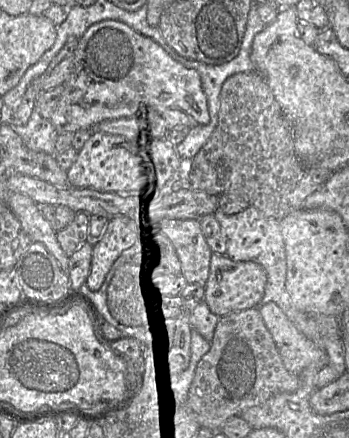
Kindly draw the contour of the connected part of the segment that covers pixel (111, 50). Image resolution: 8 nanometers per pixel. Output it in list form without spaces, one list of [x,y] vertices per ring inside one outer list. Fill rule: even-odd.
[[[104,20],[90,26],[85,33],[78,40],[77,47],[73,54],[74,64],[72,72],[66,81],[62,84],[63,93],[57,104],[57,108],[54,111],[50,121],[53,123],[58,133],[76,133],[79,130],[90,130],[98,123],[105,120],[114,120],[119,118],[143,118],[148,114],[155,112],[161,112],[166,110],[181,110],[191,116],[196,125],[206,125],[210,123],[210,115],[208,110],[207,97],[203,91],[201,78],[198,72],[194,69],[188,69],[178,61],[174,60],[157,42],[153,39],[143,36],[140,33],[133,30],[131,27],[123,22],[115,20]]]

